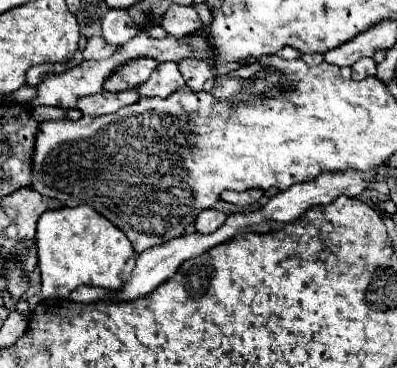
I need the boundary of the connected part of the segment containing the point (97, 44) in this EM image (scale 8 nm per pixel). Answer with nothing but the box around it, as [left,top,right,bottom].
[83,37,117,59]

